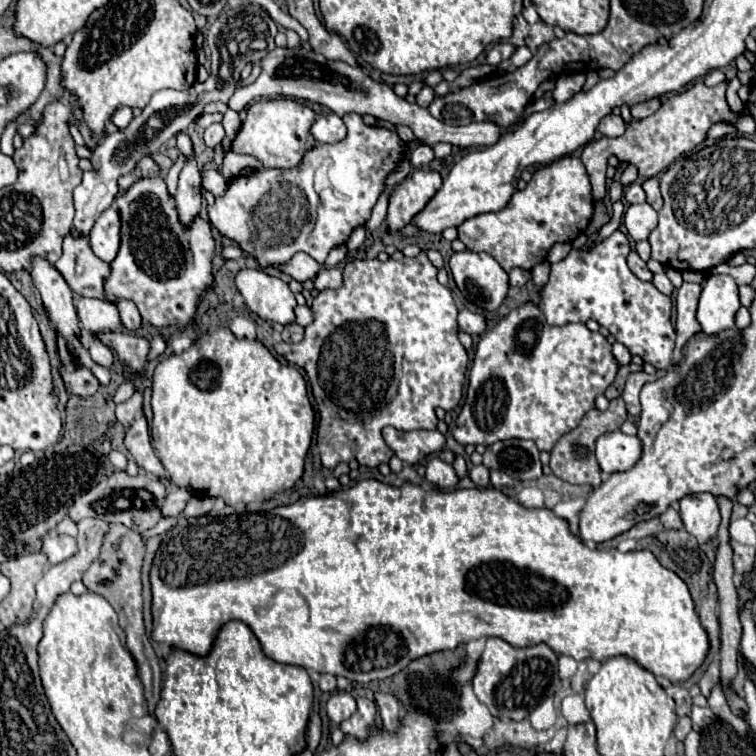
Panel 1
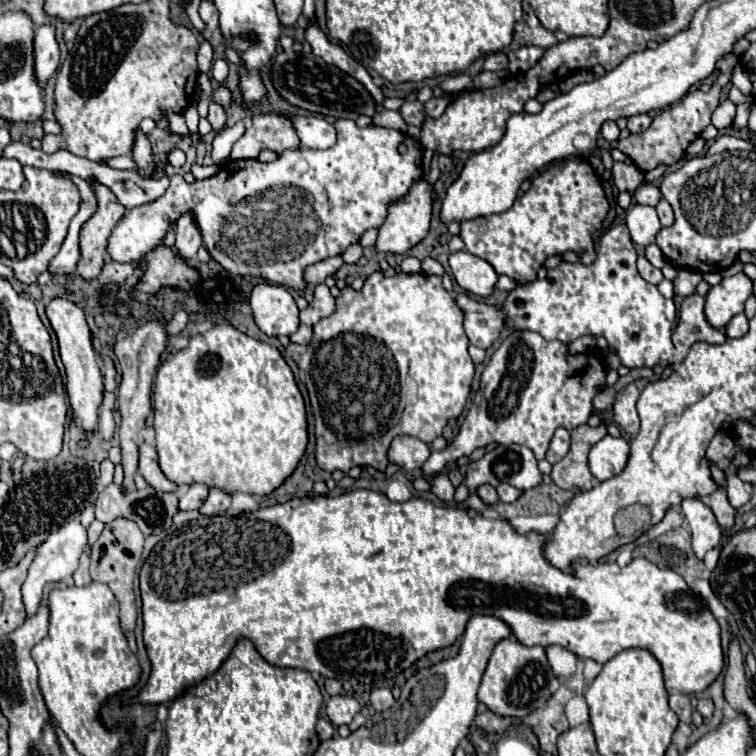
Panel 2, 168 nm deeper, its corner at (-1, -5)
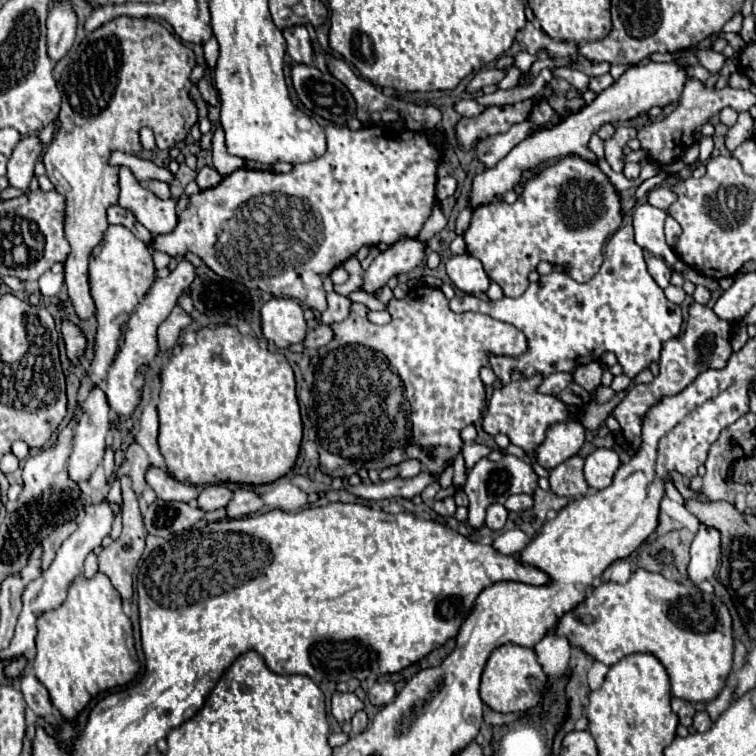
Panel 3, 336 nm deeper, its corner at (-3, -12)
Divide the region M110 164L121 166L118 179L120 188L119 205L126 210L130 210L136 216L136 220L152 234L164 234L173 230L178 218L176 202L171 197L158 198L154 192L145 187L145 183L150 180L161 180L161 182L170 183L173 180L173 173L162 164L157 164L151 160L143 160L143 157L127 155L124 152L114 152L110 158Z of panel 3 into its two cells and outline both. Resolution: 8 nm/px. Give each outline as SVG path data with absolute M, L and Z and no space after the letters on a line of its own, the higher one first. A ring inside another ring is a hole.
M114 152L110 158L110 164L130 168L134 176L143 183L148 183L150 180L170 183L173 180L173 173L162 164L143 160L143 157L127 155L124 152Z
M120 167L118 185L119 205L130 210L144 228L152 234L168 233L175 228L177 206L171 197L158 198L127 167Z

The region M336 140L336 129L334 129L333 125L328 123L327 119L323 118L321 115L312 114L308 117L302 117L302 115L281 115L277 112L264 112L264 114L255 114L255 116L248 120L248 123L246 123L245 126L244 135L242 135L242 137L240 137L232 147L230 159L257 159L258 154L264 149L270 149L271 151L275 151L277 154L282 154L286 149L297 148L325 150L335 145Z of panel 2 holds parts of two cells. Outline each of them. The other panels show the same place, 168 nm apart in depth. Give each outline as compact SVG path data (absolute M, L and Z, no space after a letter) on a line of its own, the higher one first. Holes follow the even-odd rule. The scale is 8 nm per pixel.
M264 112L248 120L244 135L232 147L230 159L257 159L264 149L282 154L299 146L300 138L285 115Z
M285 115L300 138L299 148L325 150L336 144L336 129L321 115Z

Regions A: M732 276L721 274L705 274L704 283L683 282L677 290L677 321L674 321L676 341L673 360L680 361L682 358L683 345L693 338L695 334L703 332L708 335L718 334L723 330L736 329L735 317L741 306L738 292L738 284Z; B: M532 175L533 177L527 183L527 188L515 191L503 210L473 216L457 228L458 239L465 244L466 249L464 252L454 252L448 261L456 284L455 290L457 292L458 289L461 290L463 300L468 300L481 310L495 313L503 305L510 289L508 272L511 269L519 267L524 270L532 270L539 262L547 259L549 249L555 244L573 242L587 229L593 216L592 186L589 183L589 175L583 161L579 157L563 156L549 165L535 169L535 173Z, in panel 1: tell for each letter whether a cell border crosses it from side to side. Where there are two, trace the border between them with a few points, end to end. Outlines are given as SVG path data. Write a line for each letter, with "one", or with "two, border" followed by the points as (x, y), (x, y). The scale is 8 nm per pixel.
A: two, border (702, 284), (695, 311), (695, 319), (701, 331)
B: two, border (466, 249), (486, 251), (507, 272)

